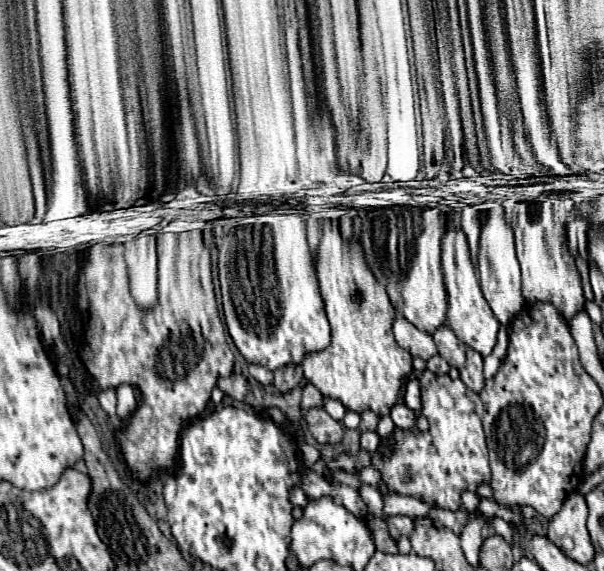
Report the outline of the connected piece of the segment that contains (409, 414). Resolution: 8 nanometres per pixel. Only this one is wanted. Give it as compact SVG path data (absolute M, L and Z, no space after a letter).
M396 404L392 408L392 414L390 416L392 416L396 428L400 428L400 430L406 430L408 432L408 430L416 428L416 414L406 404Z

